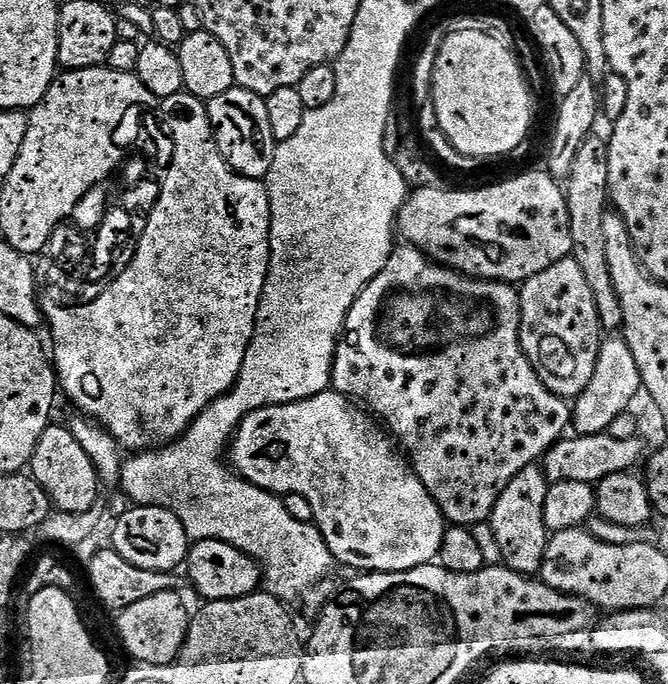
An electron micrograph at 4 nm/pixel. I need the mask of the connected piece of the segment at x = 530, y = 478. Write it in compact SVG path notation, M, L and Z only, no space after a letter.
M531 464L514 477L502 492L490 517L503 567L522 576L535 577L543 569L550 533L546 526L544 507L549 482L543 467Z

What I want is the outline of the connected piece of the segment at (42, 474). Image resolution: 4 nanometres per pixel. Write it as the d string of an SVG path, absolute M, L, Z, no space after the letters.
M59 422L49 424L42 434L32 455L30 475L33 480L40 483L42 490L46 490L46 494L59 511L79 514L91 512L97 507L96 499L102 492L99 476L89 455L82 450L81 443L63 423L62 425Z

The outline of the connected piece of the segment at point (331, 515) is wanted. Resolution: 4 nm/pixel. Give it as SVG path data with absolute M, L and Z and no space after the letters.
M329 390L293 404L275 404L269 408L260 408L257 412L251 412L249 416L245 416L240 427L237 428L235 436L230 441L230 464L243 480L248 480L262 490L277 493L281 497L302 494L314 510L316 515L314 523L320 529L322 538L337 565L345 564L348 568L360 568L356 570L364 574L370 572L405 572L423 564L431 564L439 557L446 531L446 521L440 512L440 507L436 505L434 498L426 490L426 486L416 476L416 471L412 469L411 463L398 451L397 445L390 439L389 433L355 399L343 396L338 391Z

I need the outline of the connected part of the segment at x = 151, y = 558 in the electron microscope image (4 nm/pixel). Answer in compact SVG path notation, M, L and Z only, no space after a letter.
M129 507L128 512L114 520L116 529L112 532L111 547L116 549L126 562L142 566L142 570L158 570L175 573L176 567L188 559L190 541L182 522L165 508Z

